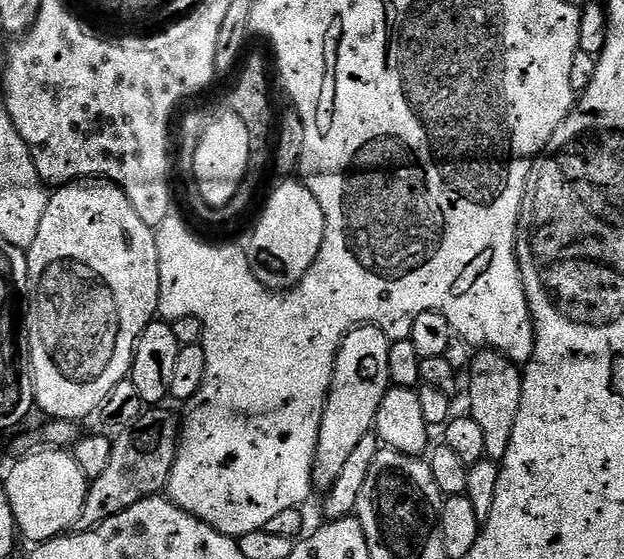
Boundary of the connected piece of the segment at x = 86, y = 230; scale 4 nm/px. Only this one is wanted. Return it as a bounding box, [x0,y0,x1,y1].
[24,180,160,423]

